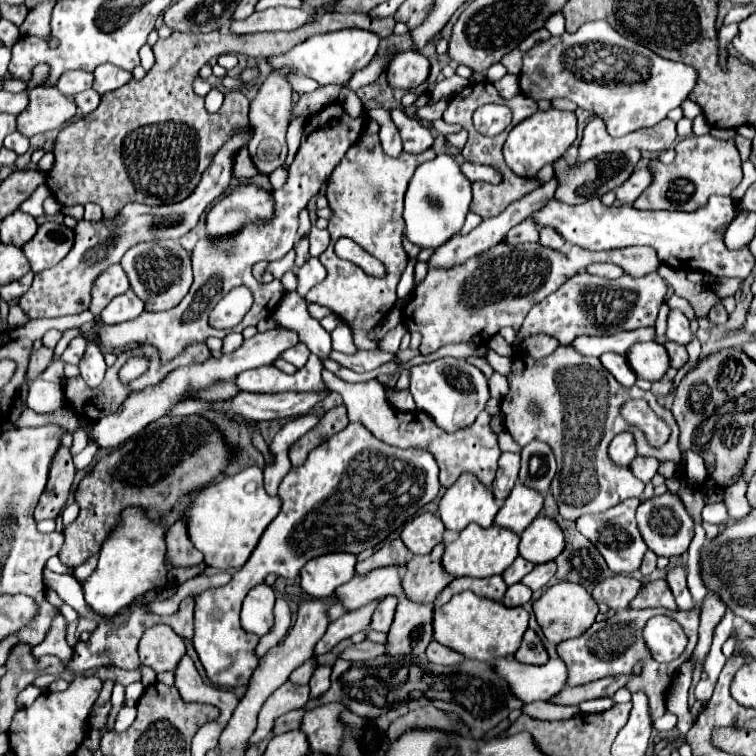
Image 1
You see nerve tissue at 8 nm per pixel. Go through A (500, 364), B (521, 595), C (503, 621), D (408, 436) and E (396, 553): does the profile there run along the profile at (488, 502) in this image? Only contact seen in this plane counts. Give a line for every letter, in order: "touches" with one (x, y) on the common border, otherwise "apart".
A: apart
B: apart
C: apart
D: touches (473, 475)
E: apart

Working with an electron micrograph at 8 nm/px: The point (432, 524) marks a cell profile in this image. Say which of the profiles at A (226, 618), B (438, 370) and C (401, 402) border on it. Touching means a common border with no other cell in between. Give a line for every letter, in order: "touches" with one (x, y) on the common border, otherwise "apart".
A: touches (410, 518)
B: apart
C: apart

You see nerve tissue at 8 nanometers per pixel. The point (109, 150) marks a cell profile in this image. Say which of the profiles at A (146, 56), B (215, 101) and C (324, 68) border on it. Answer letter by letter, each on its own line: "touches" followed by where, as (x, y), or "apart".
A: touches (154, 59)
B: touches (218, 109)
C: touches (327, 32)

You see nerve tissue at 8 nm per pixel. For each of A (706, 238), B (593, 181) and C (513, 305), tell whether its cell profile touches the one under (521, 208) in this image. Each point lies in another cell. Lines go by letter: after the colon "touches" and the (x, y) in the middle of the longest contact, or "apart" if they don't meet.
A: touches (541, 206)
B: touches (558, 185)
C: touches (466, 259)

